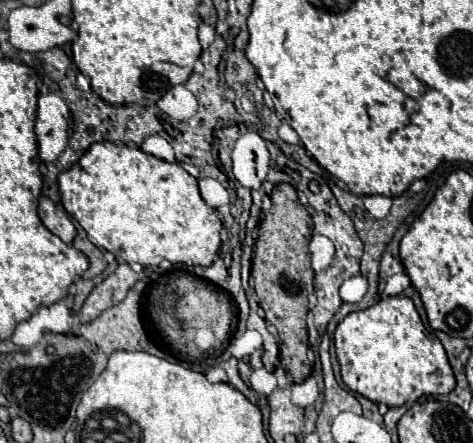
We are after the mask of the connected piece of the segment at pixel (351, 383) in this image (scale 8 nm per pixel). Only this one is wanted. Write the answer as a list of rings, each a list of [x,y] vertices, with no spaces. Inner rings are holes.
[[[404,296],[384,298],[378,304],[348,314],[334,334],[342,382],[364,398],[396,408],[422,396],[440,396],[454,390],[456,380],[444,346],[422,324],[414,302]]]

